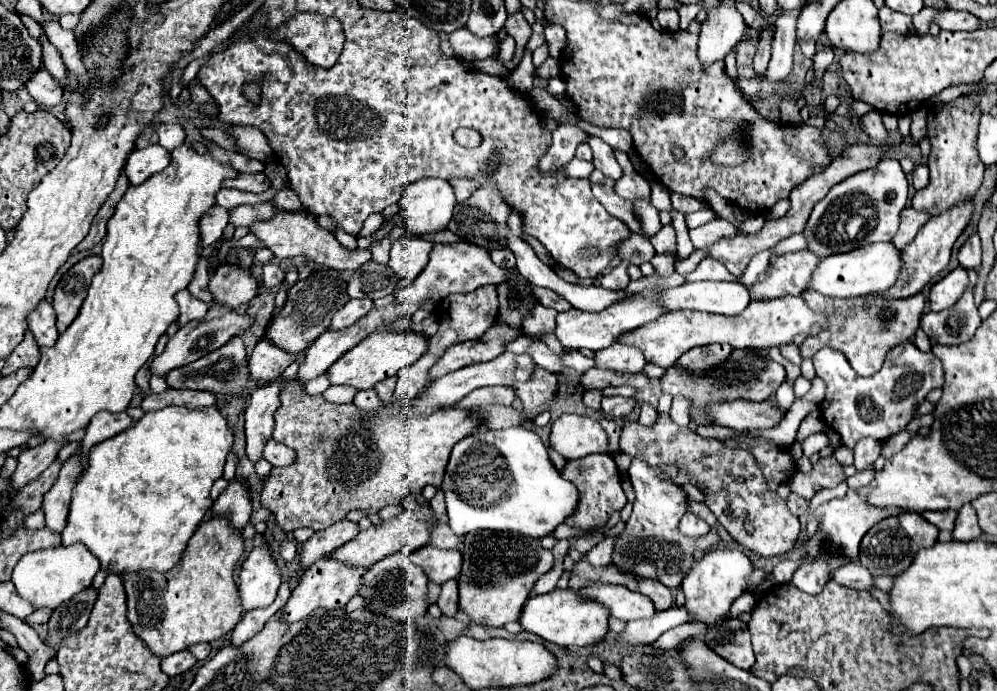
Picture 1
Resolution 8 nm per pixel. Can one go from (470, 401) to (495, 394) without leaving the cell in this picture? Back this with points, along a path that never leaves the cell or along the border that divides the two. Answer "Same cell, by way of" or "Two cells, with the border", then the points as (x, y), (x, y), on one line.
Same cell, by way of (482, 397)

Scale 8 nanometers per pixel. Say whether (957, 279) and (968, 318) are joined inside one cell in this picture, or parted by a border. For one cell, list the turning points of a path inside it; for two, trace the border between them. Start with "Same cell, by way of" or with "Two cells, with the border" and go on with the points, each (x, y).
Two cells, with the border (946, 310), (946, 308), (952, 308), (954, 304), (957, 304), (958, 300), (962, 299), (963, 293), (966, 292), (967, 285), (969, 285), (967, 269)

